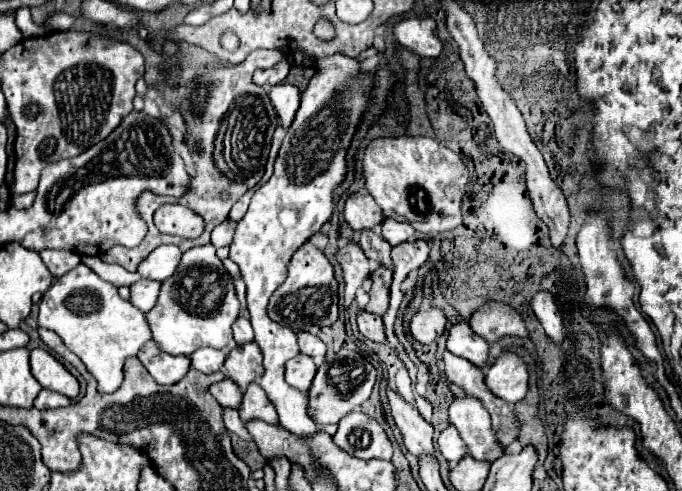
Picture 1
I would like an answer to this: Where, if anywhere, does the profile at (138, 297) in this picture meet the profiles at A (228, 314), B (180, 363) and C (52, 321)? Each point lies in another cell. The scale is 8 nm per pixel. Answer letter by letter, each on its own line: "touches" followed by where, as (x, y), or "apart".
A: touches (155, 300)
B: apart
C: touches (135, 306)

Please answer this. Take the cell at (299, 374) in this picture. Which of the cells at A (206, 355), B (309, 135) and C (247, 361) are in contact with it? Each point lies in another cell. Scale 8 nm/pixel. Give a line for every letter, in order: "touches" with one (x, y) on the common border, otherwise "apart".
A: apart
B: touches (284, 375)
C: apart

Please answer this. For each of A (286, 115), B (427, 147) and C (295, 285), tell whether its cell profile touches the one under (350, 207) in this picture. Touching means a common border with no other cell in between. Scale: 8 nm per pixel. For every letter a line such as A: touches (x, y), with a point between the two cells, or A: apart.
A: apart
B: touches (377, 203)
C: apart

